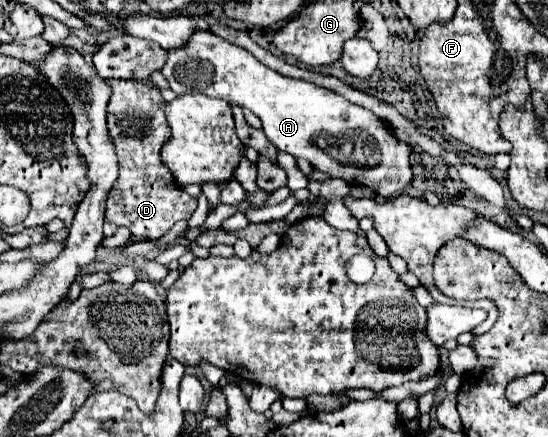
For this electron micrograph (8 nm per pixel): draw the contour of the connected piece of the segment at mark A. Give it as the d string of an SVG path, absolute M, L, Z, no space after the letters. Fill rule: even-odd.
M198 30L186 48L168 52L162 74L176 94L204 94L248 108L262 120L264 134L278 150L294 158L306 158L326 176L340 176L348 184L368 186L380 196L392 196L410 186L410 146L388 132L388 126L376 114L348 102L328 88L282 76L244 48L212 32ZM338 138L340 150L346 152L346 148L350 148L350 158L338 158Z

